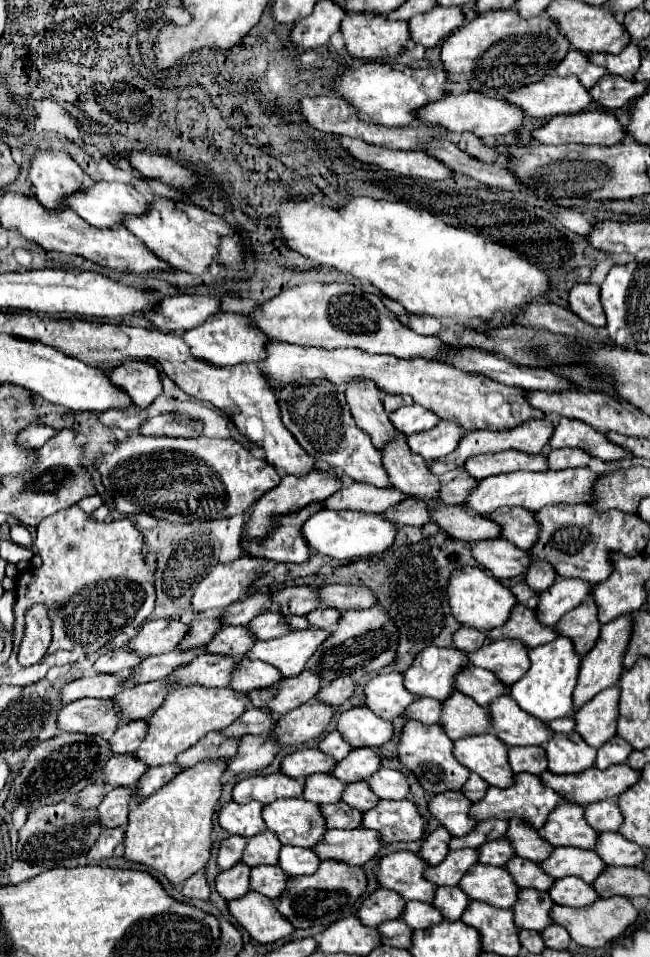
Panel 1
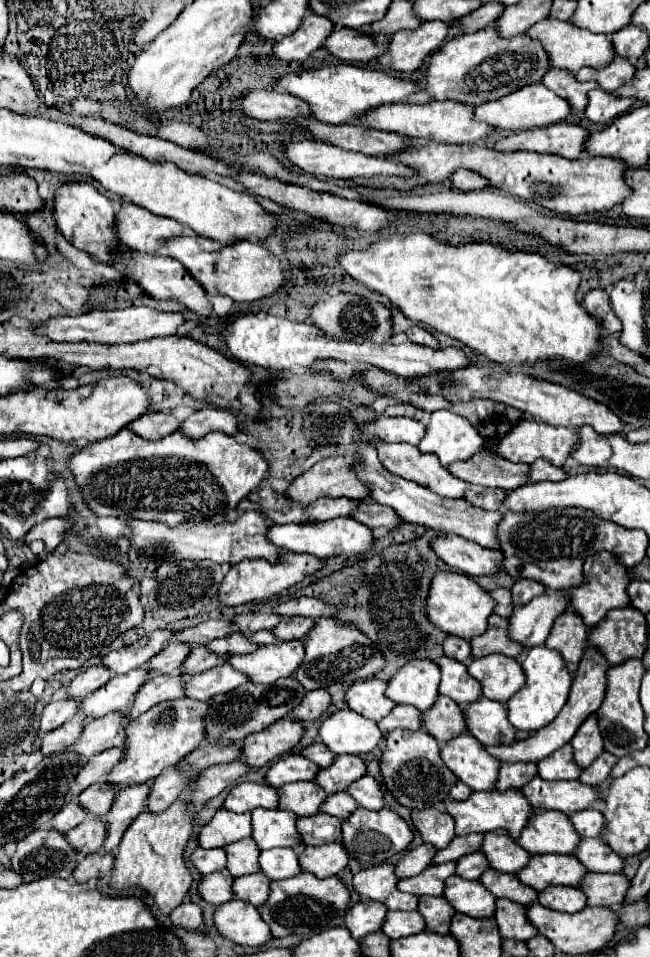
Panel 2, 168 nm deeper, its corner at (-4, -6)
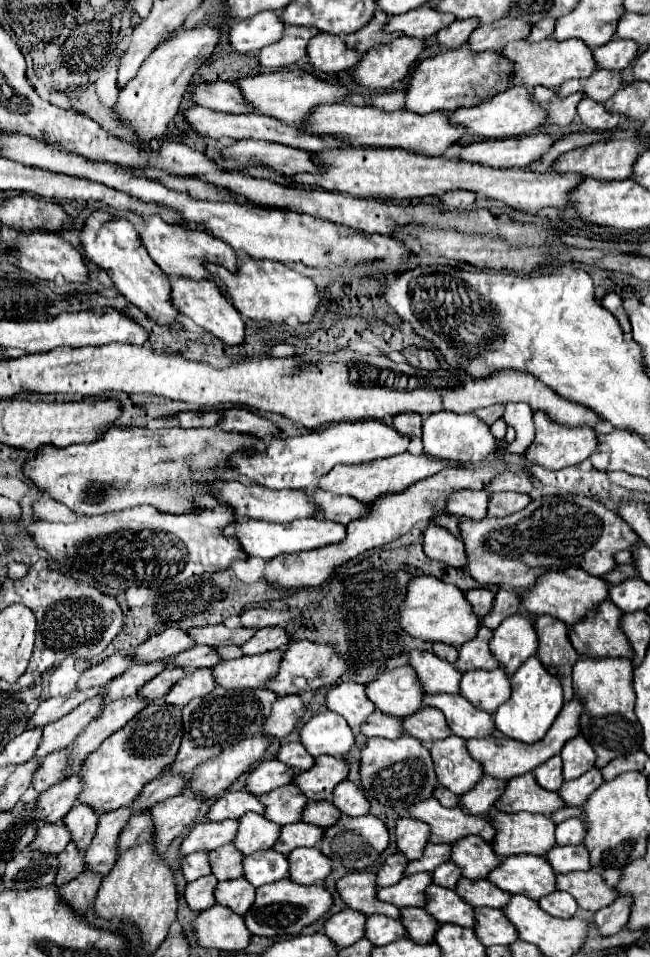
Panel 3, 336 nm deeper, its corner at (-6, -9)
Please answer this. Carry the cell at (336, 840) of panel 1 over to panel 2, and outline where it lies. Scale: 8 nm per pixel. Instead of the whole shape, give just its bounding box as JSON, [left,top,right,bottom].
[298,842,348,878]

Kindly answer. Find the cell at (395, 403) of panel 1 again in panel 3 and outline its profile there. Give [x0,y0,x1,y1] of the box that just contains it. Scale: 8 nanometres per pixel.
[394,413,422,437]

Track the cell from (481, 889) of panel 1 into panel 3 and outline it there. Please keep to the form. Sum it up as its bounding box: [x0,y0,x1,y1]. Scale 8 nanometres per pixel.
[426,885,474,927]

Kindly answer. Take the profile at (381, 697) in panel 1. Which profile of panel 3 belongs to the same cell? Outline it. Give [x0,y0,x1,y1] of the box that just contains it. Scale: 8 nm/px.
[326,681,374,731]

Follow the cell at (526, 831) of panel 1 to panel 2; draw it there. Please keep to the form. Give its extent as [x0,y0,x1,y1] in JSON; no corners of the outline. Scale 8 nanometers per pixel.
[480,830,528,872]

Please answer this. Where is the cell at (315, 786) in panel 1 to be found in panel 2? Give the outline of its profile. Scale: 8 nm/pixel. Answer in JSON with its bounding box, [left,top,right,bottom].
[278,782,326,816]

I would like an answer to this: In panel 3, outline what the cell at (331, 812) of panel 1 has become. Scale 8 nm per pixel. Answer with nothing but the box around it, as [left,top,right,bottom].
[274,821,322,853]

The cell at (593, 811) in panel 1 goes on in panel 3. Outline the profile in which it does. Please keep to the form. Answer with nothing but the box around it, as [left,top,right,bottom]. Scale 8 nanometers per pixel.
[556,817,586,845]

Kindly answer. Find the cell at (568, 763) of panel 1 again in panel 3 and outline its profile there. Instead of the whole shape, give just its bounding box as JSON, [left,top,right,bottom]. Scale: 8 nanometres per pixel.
[534,755,564,791]

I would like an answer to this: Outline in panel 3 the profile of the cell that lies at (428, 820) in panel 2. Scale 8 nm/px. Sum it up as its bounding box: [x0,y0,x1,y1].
[396,817,430,859]

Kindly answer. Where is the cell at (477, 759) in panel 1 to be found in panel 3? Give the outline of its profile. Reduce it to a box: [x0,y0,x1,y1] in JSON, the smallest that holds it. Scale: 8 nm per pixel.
[430,735,484,795]

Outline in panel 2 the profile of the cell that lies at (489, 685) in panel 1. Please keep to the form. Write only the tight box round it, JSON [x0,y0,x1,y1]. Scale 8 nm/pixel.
[436,656,480,706]

